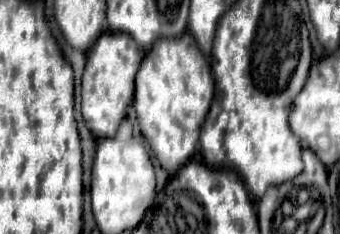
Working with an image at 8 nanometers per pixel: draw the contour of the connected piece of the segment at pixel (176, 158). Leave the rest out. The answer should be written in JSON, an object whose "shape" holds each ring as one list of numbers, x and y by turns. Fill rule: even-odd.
{"shape":[[185,32,183,36,173,38,173,40,163,38,145,54,141,68,137,72,137,80,135,80,135,114,137,114,141,134,147,138,151,150,155,152,155,158,159,160,161,168,169,176,177,174,177,170,183,168,195,156,201,122,205,120,205,114,209,112,213,94,215,94,215,86,213,86,213,74,209,70,209,62,197,48,191,34]]}

